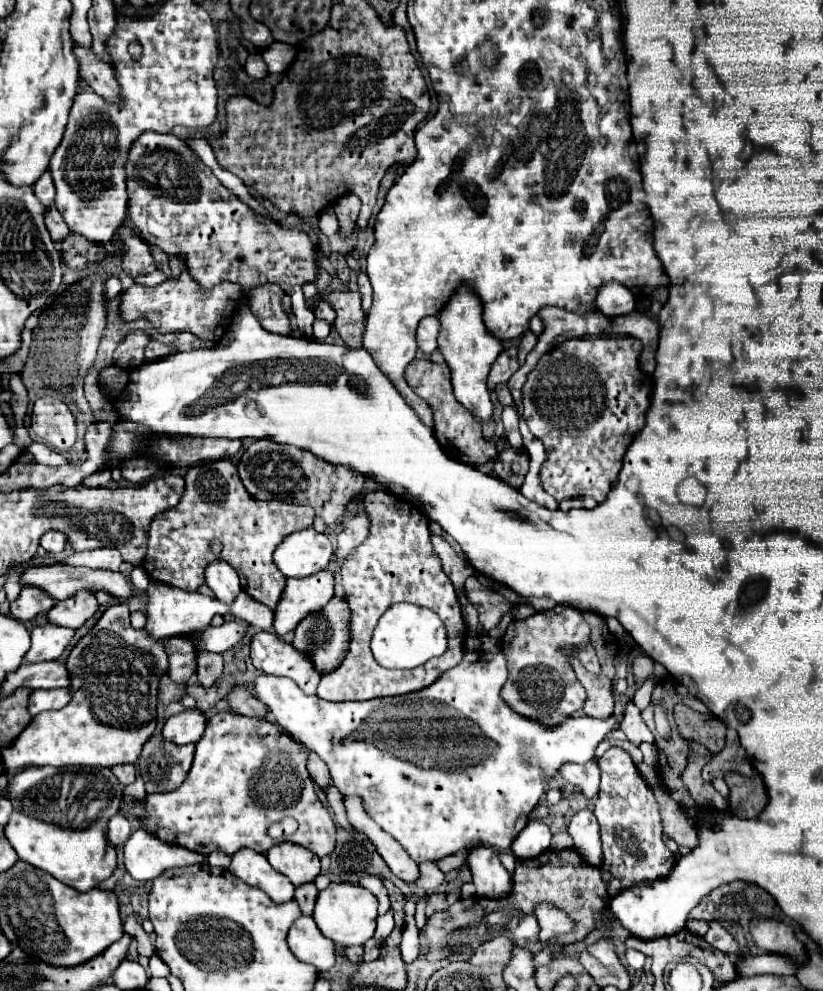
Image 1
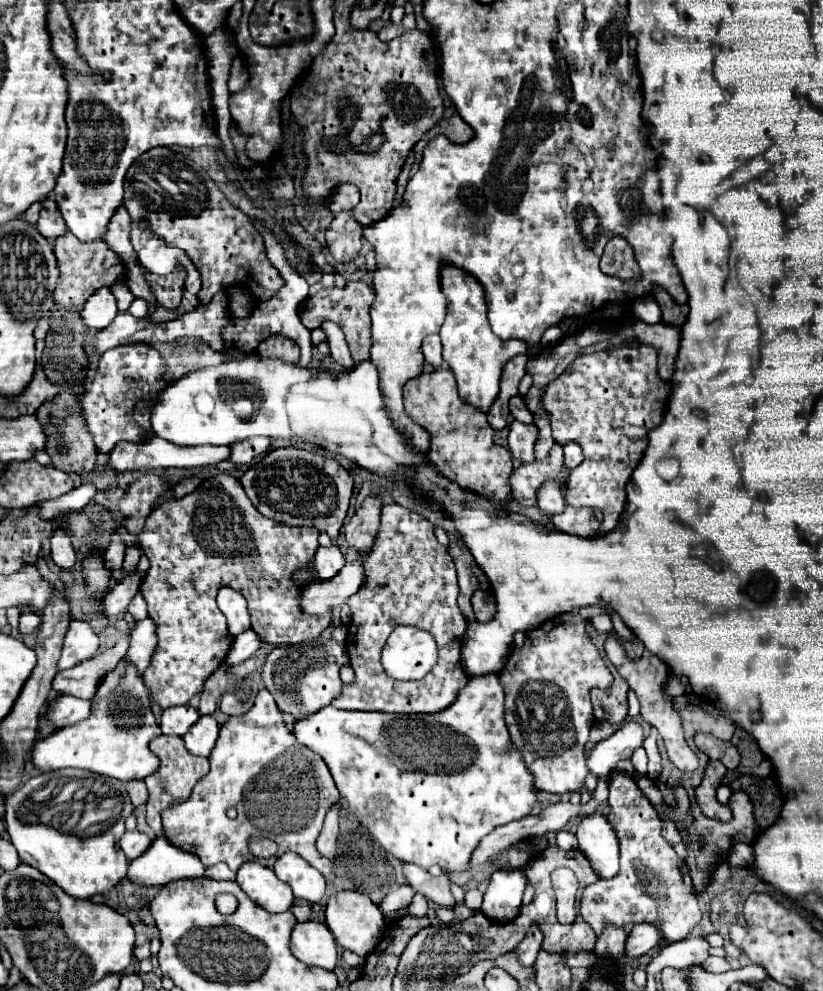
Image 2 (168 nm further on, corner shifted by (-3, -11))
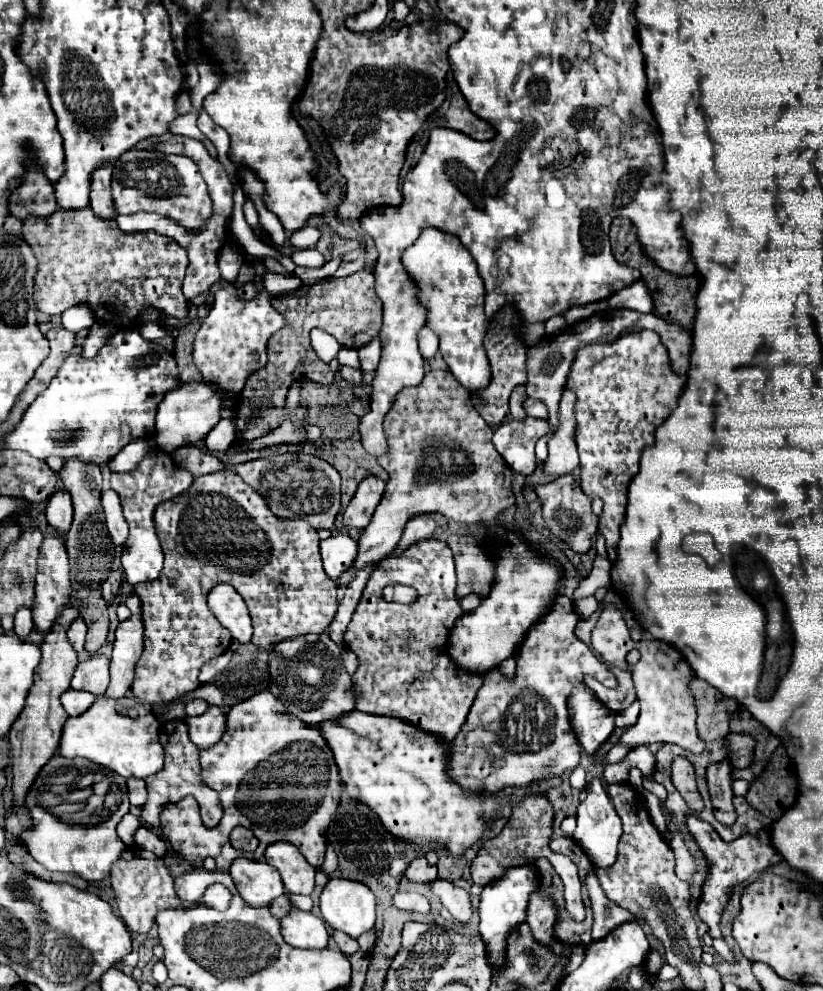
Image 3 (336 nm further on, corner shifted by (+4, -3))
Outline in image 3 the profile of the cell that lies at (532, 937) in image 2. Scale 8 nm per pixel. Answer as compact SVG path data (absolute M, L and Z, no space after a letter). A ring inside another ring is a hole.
M532 893L532 901L528 903L528 917L526 923L530 925L536 941L544 941L544 945L554 943L554 925L556 925L556 907L554 901L548 899L544 893Z

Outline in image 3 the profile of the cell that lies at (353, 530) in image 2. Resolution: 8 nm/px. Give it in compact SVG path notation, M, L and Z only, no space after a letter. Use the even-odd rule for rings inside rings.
M374 475L366 477L358 485L358 491L348 505L348 515L344 515L344 525L364 529L370 523L380 499L382 499L384 489L386 489L386 481L382 481L380 477L374 477Z

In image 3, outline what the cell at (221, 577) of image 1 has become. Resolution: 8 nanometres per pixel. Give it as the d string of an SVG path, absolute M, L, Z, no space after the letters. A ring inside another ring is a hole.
M216 585L208 595L208 605L214 617L226 627L238 643L250 643L252 621L244 599L230 585Z

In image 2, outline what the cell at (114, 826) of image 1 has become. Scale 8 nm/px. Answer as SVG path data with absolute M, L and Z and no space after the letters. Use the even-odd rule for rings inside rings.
M125 831L125 835L123 835L121 841L119 841L123 853L125 853L129 859L139 857L139 853L143 853L149 843L151 843L151 839L149 839L145 833L139 833L139 831Z

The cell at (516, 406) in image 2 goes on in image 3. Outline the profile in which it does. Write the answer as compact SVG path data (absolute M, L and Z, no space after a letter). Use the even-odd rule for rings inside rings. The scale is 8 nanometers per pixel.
M526 399L524 407L526 407L528 415L538 417L538 419L548 419L548 409L546 409L546 405L542 401L538 401L538 399Z

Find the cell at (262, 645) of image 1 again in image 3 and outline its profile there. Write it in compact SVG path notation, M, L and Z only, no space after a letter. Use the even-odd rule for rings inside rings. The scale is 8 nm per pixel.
M326 635L294 637L276 645L270 653L270 691L284 701L286 709L312 727L338 721L356 709L356 693L342 665L342 649Z

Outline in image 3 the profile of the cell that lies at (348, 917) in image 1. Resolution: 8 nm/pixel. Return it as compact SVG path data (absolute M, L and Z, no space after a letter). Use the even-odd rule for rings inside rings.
M328 879L320 895L320 911L332 929L358 939L374 927L376 897L364 883L350 879Z

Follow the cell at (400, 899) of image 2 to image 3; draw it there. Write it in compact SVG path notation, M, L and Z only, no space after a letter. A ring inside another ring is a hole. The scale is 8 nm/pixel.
M418 855L410 863L410 867L406 869L406 879L414 881L414 883L426 883L426 881L434 881L437 878L438 871L436 871L436 865L430 865L424 855Z

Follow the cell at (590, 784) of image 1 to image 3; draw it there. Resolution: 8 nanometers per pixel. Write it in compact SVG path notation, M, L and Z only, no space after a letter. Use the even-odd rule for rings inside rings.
M558 595L552 609L530 627L516 653L516 679L506 681L496 669L484 675L484 685L468 721L446 751L448 775L462 789L498 793L510 785L526 787L532 781L558 777L566 769L578 767L580 743L570 725L568 695L574 685L582 683L586 673L592 673L600 683L614 683L614 689L618 683L614 673L574 635L576 623L578 615L572 599ZM482 707L496 707L498 719L482 725ZM476 743L482 743L484 753L476 751Z

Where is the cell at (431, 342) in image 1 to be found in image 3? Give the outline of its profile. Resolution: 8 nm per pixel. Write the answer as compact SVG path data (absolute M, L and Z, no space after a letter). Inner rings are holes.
M422 327L418 331L418 349L424 359L432 359L438 353L438 337L436 333L432 333L432 329Z

